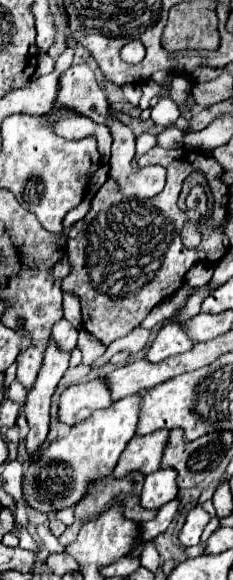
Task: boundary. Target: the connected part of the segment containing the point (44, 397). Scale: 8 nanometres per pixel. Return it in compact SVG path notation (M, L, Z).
M50 338L48 348L44 352L42 368L38 370L38 378L32 384L32 390L28 390L26 394L26 404L24 404L24 416L30 426L26 438L26 448L30 454L34 454L40 448L40 444L46 440L48 422L50 422L50 398L60 378L64 376L68 364L70 364L70 352L62 352L58 344Z

